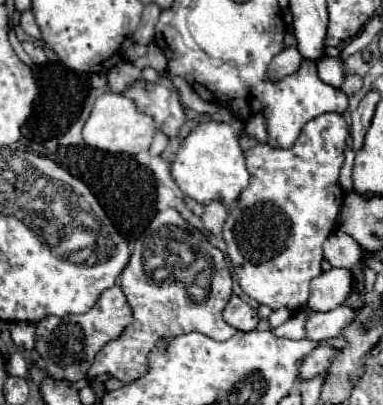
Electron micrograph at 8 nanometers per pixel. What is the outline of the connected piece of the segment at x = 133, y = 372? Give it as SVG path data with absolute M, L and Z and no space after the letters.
M131 252L129 264L125 266L125 272L121 272L121 288L125 288L125 298L129 302L129 308L133 312L133 322L121 332L119 338L107 342L95 356L95 362L89 370L89 376L99 376L99 374L111 374L113 378L119 378L121 382L129 384L137 380L139 376L145 376L149 370L149 354L155 348L155 344L161 338L173 338L173 336L183 336L189 332L201 332L209 338L215 340L229 340L235 336L239 330L229 326L223 320L223 308L231 298L231 272L227 266L227 260L223 252L209 252L213 258L213 288L209 290L209 300L195 302L189 300L189 294L185 292L185 284L181 282L157 282L153 280L143 266L141 252Z

